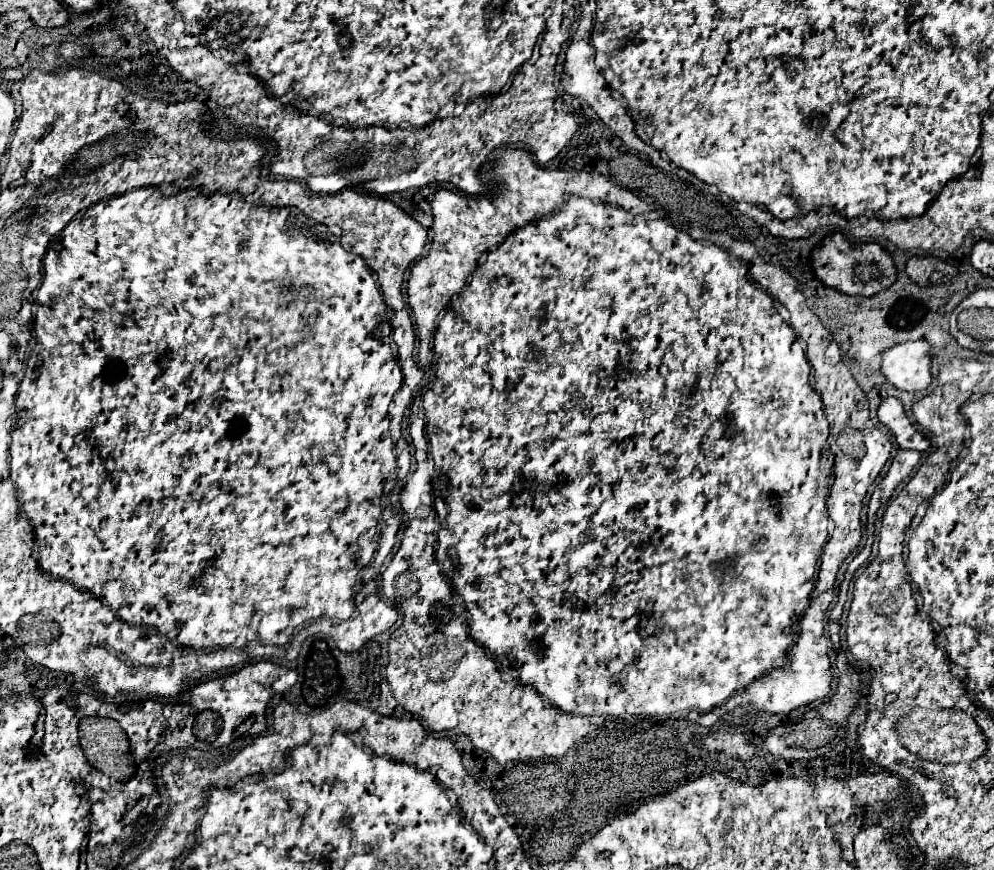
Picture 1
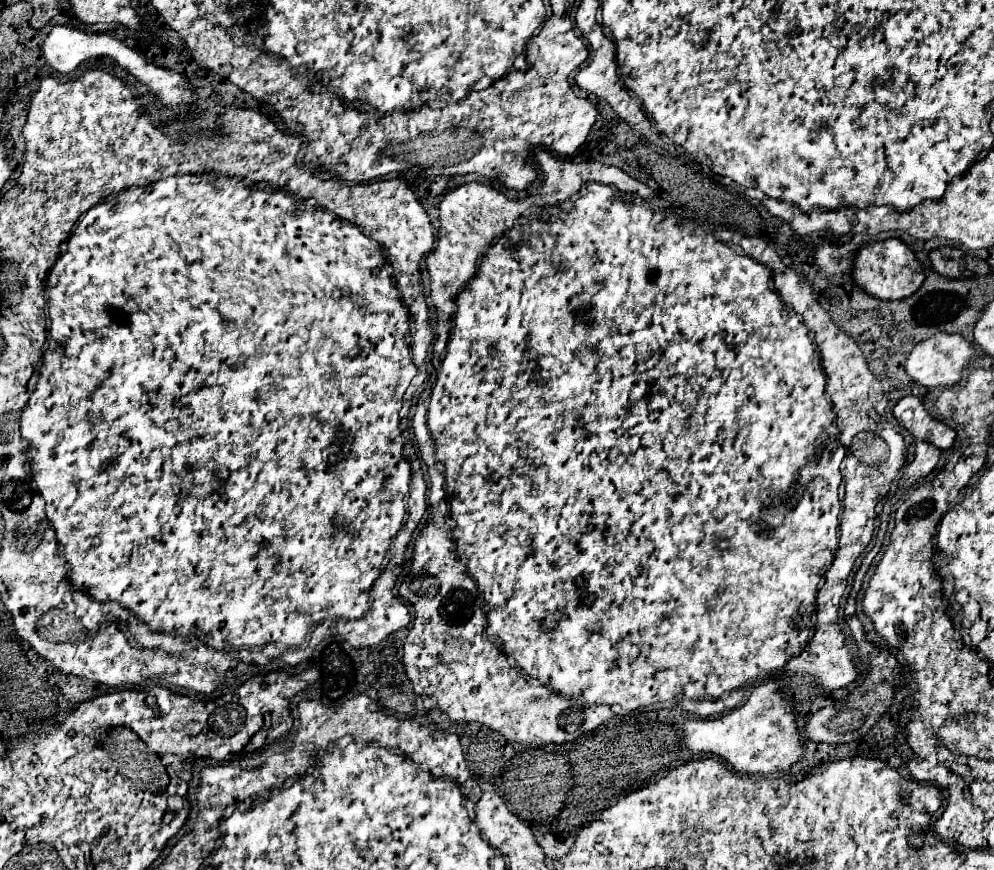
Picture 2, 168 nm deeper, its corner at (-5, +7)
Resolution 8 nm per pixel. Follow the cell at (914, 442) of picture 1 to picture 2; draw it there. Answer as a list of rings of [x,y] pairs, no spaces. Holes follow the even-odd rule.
[[[906,396],[902,398],[896,408],[894,416],[902,428],[906,428],[916,440],[928,442],[940,450],[948,450],[954,444],[956,430],[950,428],[948,424],[932,418],[926,410],[920,398],[916,396]]]

